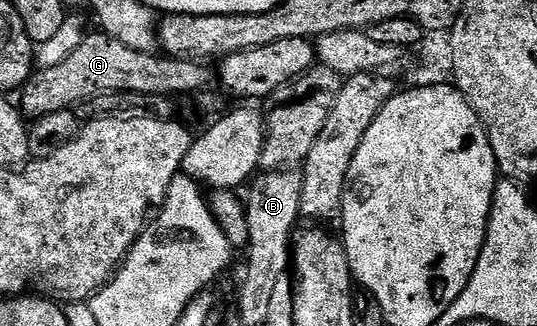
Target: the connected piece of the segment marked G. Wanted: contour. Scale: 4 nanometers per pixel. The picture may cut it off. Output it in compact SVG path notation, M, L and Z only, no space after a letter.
M102 31L88 32L83 42L57 67L36 68L21 90L21 109L28 118L53 115L53 111L71 109L105 93L138 93L140 95L176 95L175 93L198 94L213 73L206 64L197 61L182 61L179 57L142 53L121 43Z

